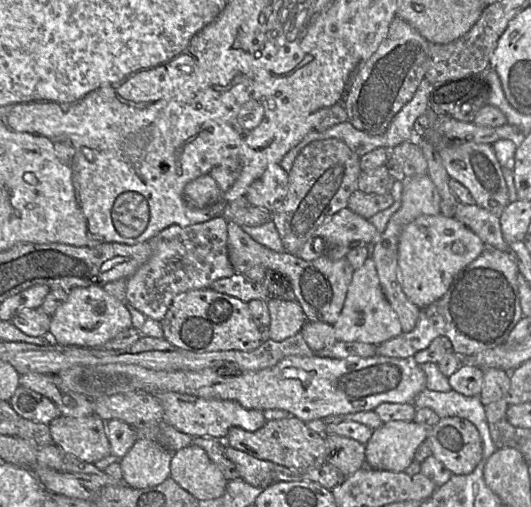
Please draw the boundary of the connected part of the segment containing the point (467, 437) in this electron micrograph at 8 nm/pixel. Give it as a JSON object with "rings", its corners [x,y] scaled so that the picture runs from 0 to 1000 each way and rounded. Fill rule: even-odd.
{"rings":[[[864,822],[829,824],[810,844],[804,868],[814,897],[853,937],[879,937],[910,899],[908,866],[885,830]]]}

